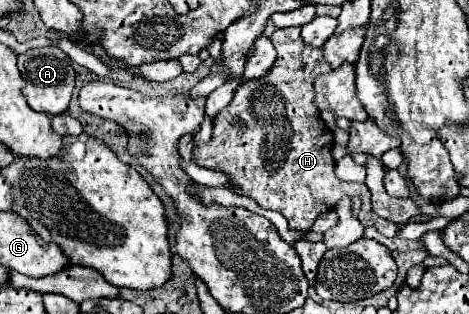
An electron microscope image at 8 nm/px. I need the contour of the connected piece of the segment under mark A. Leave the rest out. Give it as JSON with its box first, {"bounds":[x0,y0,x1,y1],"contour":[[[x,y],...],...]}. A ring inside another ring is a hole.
{"bounds":[18,47,76,115],"contour":[[[40,47],[40,49],[28,49],[26,53],[18,55],[18,69],[26,81],[26,87],[22,89],[28,105],[34,111],[42,111],[48,115],[60,115],[66,113],[68,103],[72,99],[72,89],[74,89],[74,79],[76,73],[72,69],[70,57],[56,49],[56,47]]]}

